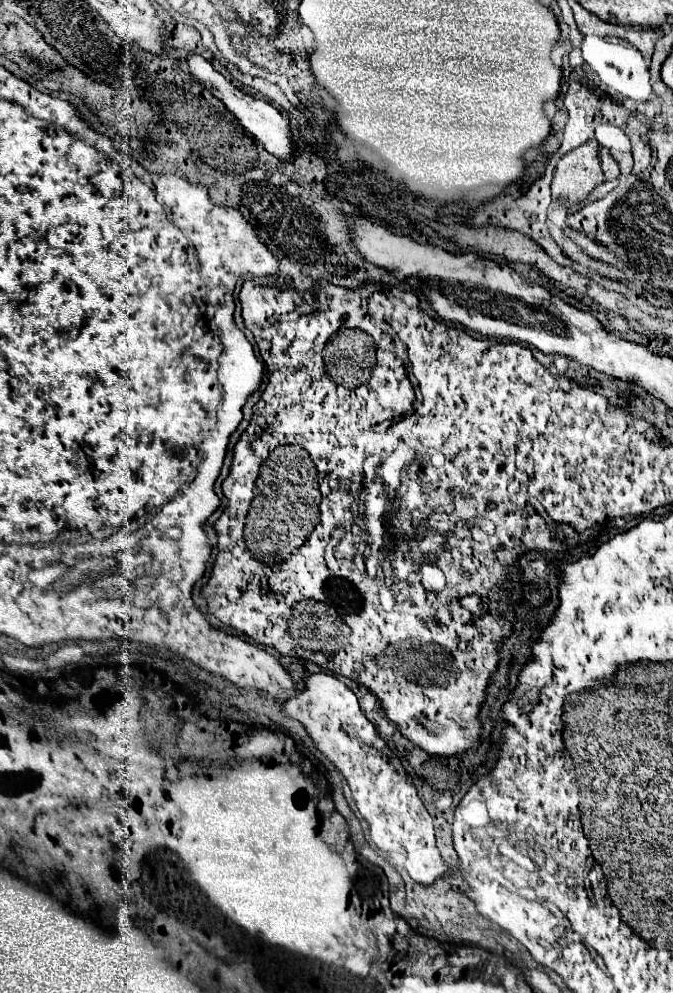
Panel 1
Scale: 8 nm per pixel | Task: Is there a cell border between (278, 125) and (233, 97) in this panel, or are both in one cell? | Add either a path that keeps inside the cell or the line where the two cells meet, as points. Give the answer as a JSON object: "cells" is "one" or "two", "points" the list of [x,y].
{"cells":"one","points":[[255,115]]}

